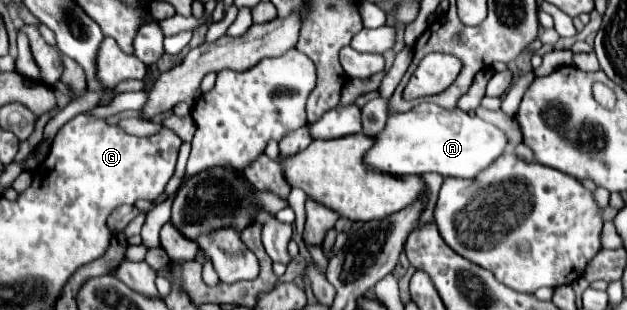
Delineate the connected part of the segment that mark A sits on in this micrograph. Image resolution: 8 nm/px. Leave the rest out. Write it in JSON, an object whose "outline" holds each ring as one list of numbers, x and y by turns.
{"outline":[[421,103,407,113,389,117,385,129,375,137,375,143,365,163,397,177,439,173,443,177,473,179,509,149,509,139,499,127,459,107,443,109,435,103]]}

